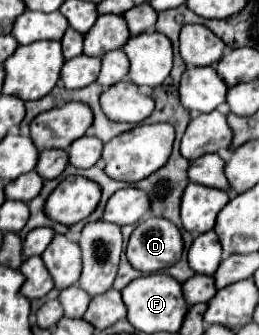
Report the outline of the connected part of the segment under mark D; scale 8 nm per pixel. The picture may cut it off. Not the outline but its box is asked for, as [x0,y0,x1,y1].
[126,217,182,273]

